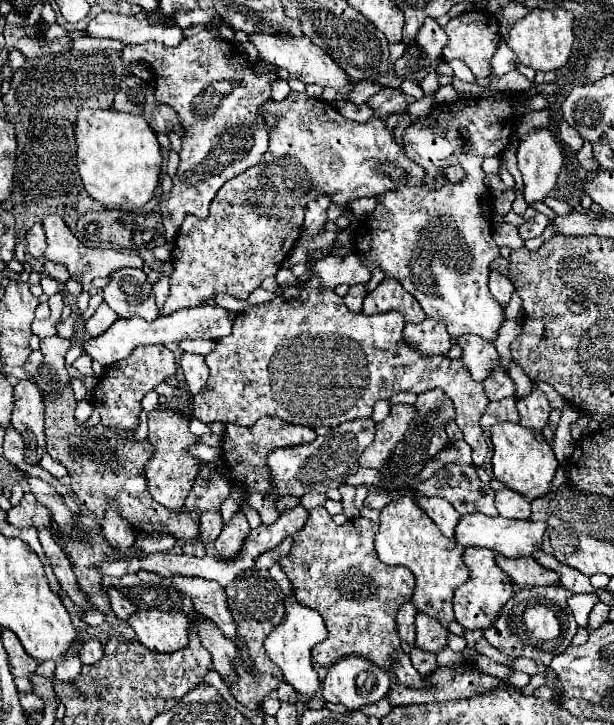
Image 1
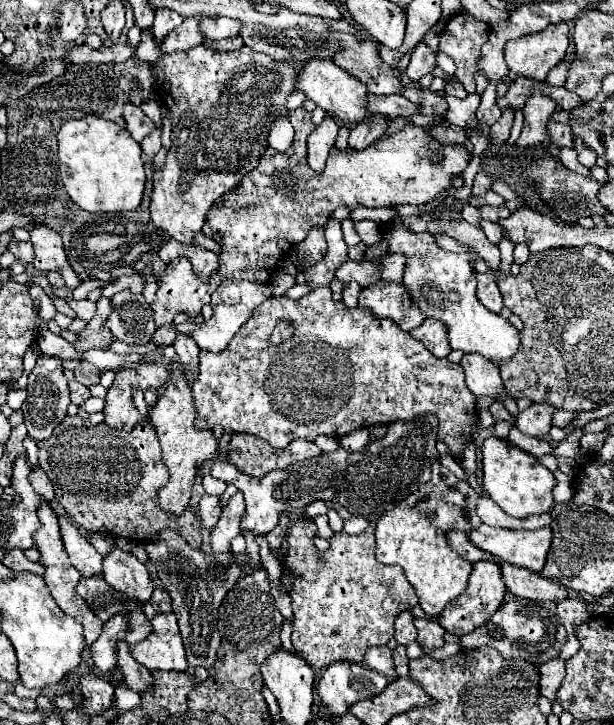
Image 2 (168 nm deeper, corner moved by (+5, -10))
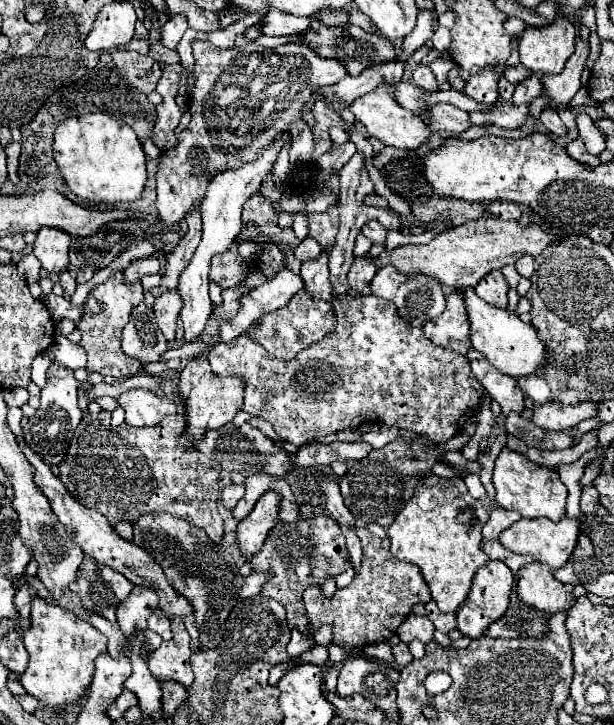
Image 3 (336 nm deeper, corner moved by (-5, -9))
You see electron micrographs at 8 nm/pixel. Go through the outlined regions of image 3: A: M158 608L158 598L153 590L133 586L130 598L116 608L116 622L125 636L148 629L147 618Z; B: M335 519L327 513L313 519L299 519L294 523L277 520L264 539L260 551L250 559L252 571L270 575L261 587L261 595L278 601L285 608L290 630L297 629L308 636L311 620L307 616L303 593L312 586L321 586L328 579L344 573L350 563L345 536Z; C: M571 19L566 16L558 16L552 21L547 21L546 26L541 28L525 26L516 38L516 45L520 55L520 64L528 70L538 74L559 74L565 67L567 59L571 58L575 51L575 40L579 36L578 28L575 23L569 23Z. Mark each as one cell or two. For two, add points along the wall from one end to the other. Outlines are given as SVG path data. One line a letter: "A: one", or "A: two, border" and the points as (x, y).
A: one
B: one
C: one

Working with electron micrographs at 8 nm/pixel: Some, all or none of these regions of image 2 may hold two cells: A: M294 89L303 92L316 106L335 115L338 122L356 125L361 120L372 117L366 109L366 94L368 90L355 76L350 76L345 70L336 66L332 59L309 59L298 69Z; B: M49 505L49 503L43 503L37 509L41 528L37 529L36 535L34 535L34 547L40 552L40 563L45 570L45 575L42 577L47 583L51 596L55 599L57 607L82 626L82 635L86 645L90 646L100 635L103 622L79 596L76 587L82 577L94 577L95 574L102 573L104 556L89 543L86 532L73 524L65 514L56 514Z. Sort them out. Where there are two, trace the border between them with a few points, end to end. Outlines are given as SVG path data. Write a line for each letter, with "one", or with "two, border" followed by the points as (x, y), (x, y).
A: one
B: two, border (57, 514), (60, 537), (68, 560), (82, 576)

